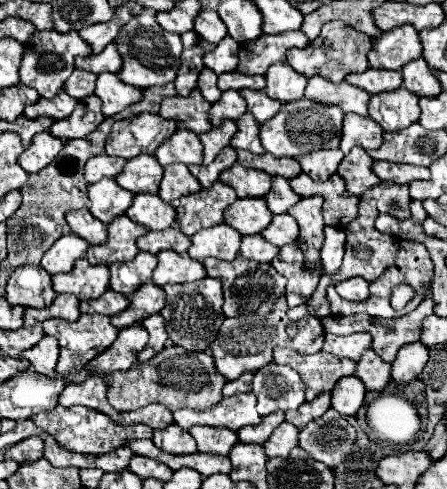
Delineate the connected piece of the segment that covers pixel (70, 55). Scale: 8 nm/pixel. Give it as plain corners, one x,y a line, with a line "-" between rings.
35,32
27,42
25,42
25,54
23,54
23,66
21,66
21,82
25,86
31,86
39,92
39,96
43,98
51,98
55,96
61,88
63,82
71,76
71,72
75,70
75,56
79,54
91,54
91,46
75,32

